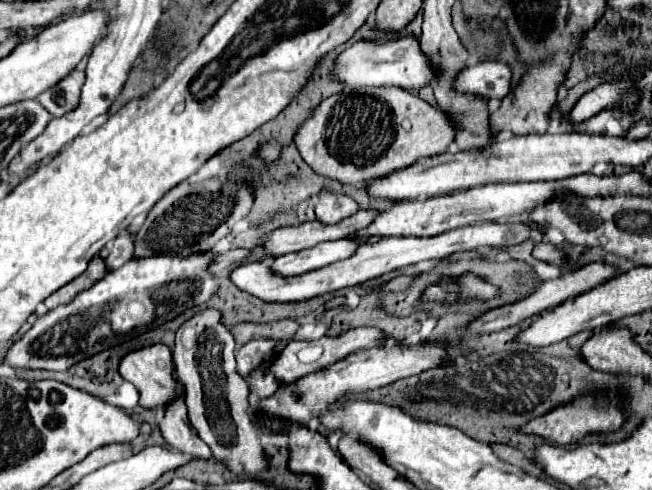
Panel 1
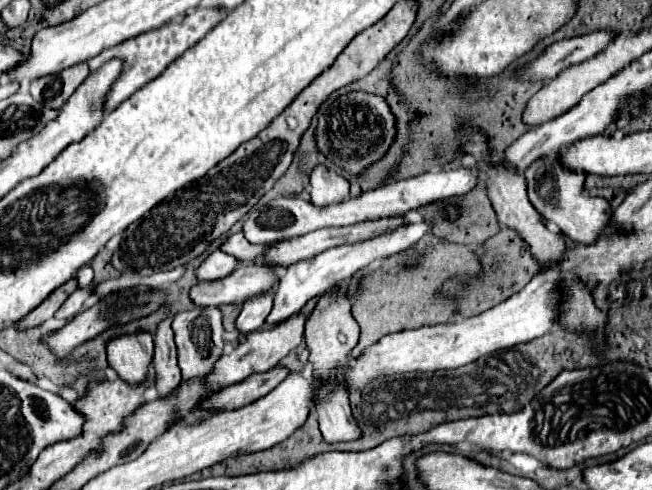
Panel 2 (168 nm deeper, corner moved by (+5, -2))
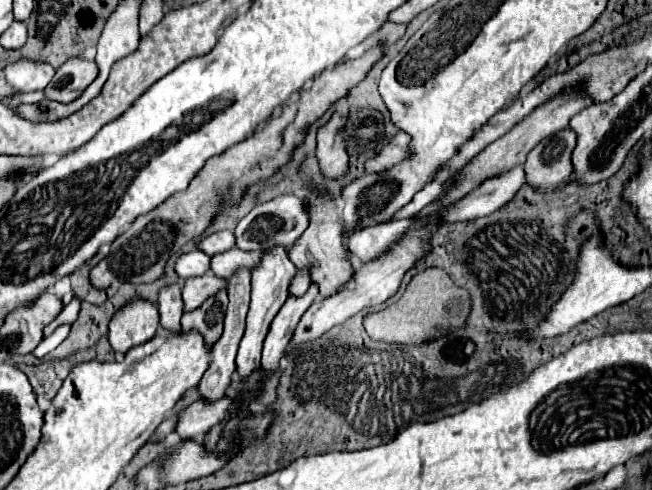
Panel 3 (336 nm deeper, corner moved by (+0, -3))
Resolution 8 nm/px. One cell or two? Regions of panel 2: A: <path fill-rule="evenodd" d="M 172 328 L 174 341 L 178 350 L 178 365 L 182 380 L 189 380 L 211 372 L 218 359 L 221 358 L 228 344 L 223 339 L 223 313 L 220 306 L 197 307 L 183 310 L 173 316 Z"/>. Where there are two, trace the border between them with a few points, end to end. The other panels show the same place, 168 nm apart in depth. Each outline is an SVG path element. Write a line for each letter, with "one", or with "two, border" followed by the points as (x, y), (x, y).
A: one

